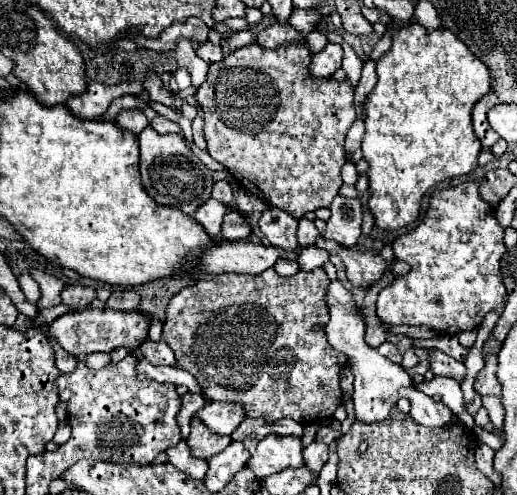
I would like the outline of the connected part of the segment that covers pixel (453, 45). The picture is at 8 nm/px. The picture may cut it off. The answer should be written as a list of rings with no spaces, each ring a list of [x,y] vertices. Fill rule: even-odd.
[[[416,22],[394,34],[392,48],[376,64],[378,82],[364,102],[366,134],[362,140],[362,152],[368,162],[366,174],[370,180],[368,208],[374,214],[374,226],[378,230],[398,230],[418,218],[420,200],[432,186],[442,180],[466,176],[476,168],[482,146],[474,136],[470,112],[488,92],[490,72],[452,32],[440,28],[428,34]]]

